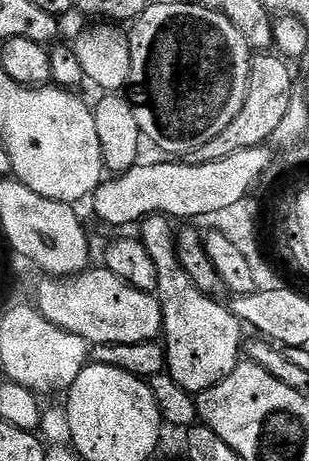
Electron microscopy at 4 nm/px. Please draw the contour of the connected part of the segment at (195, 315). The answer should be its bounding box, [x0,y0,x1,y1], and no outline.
[139,217,243,395]

